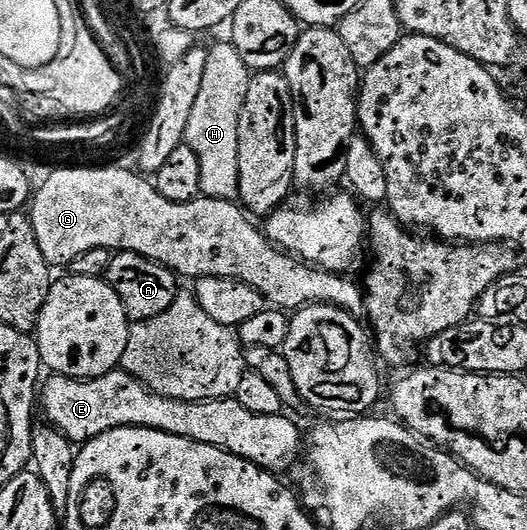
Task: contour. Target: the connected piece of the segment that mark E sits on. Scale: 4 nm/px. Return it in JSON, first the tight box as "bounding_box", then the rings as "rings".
{"bounding_box":[42,368,300,476],"rings":[[[122,368],[97,378],[67,378],[52,374],[49,379],[42,386],[42,410],[44,406],[48,413],[47,421],[61,430],[73,444],[89,442],[118,428],[141,426],[225,450],[277,476],[283,475],[283,470],[290,469],[300,454],[300,430],[287,418],[287,413],[258,416],[242,408],[235,397],[210,402],[183,402],[166,398],[149,390]]]}

